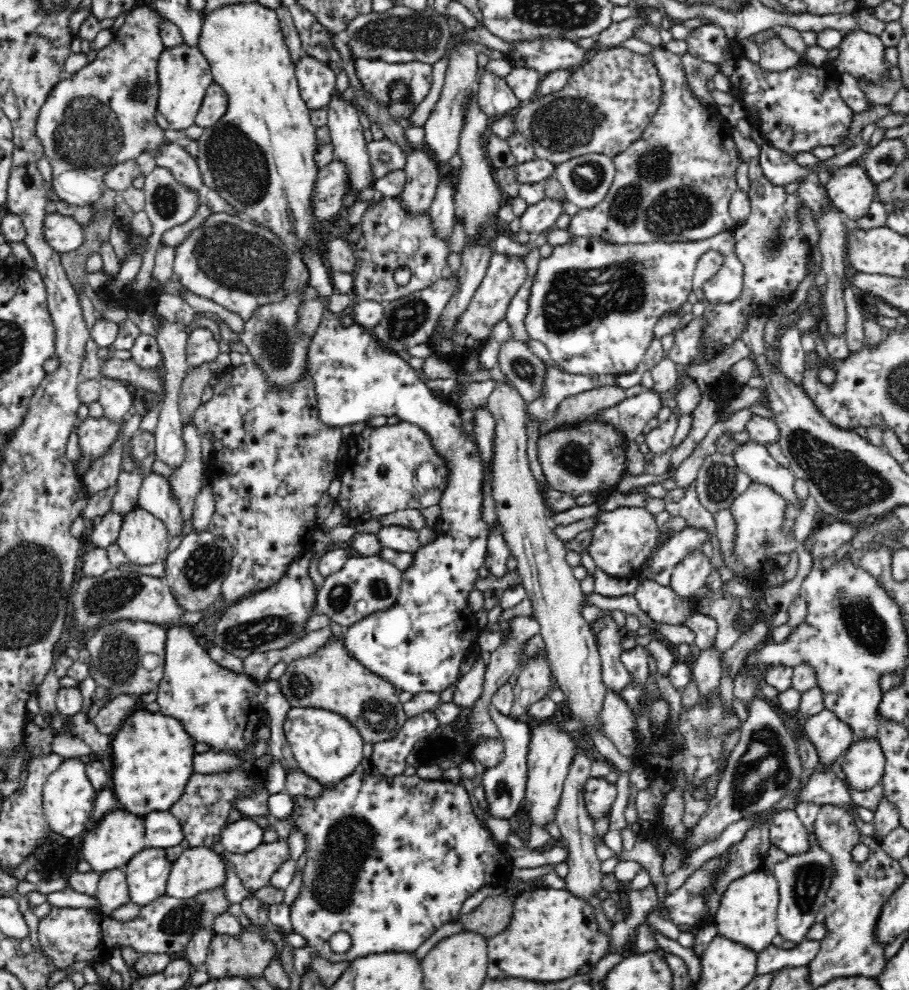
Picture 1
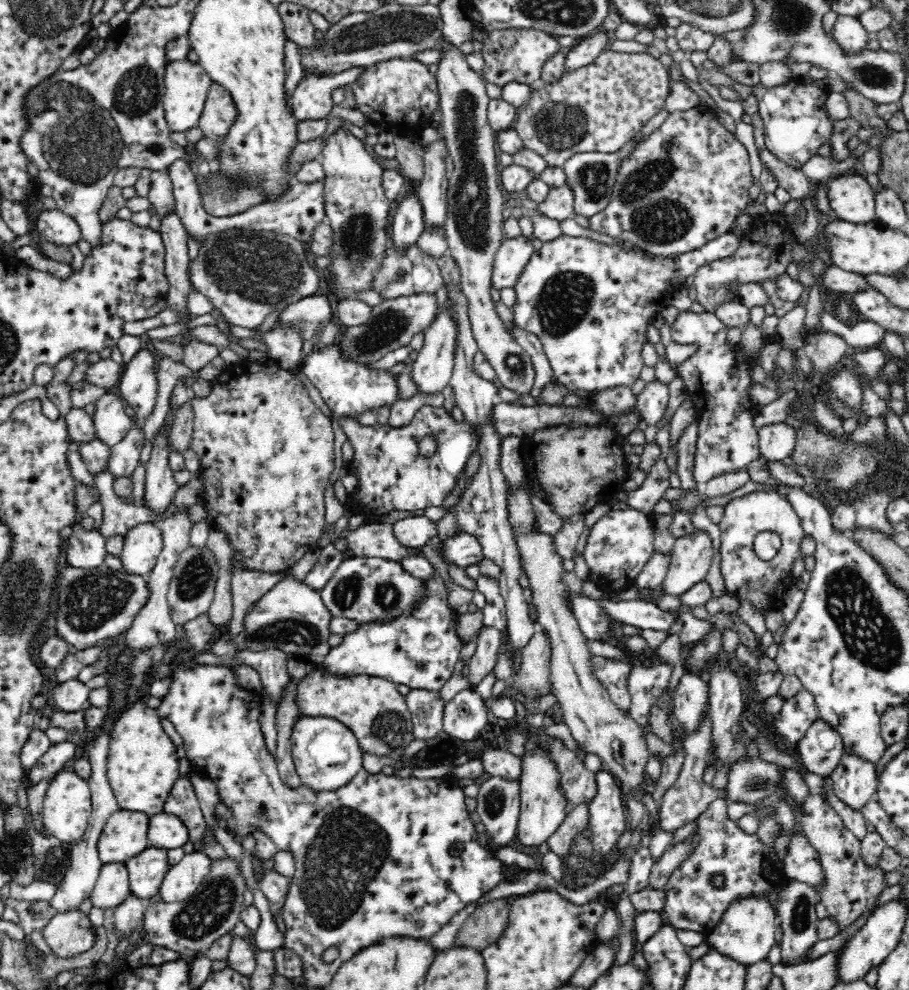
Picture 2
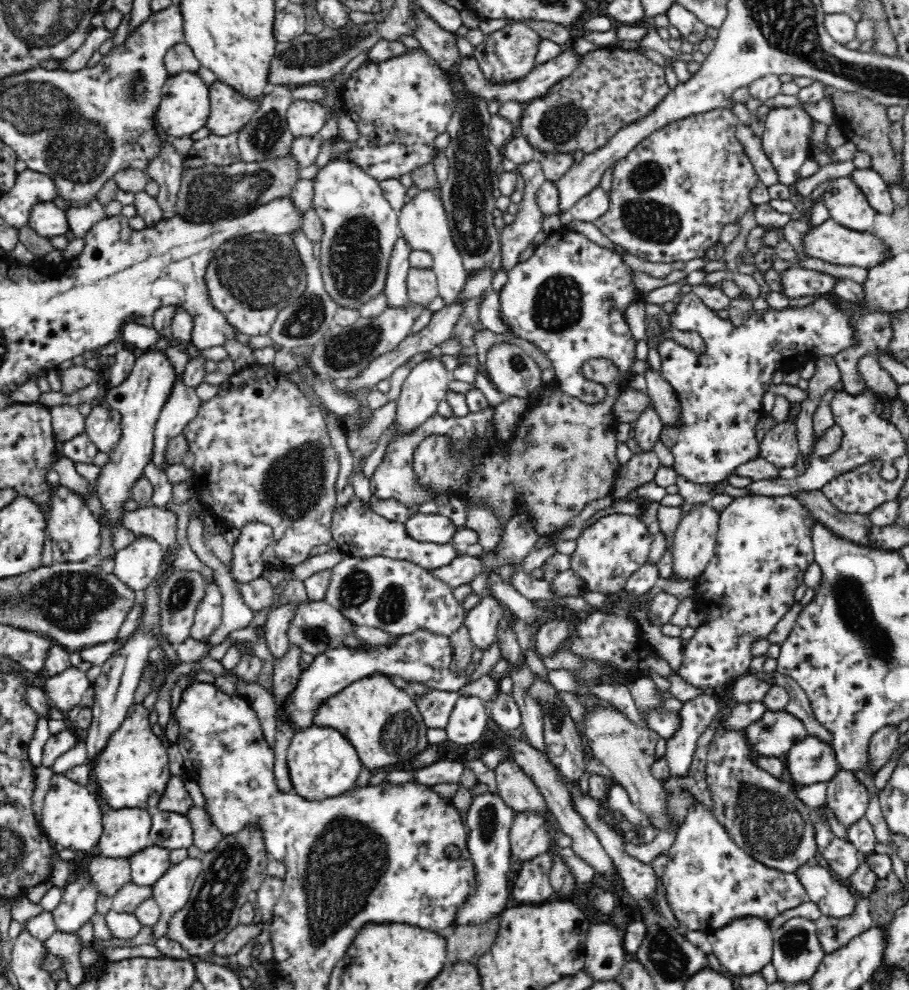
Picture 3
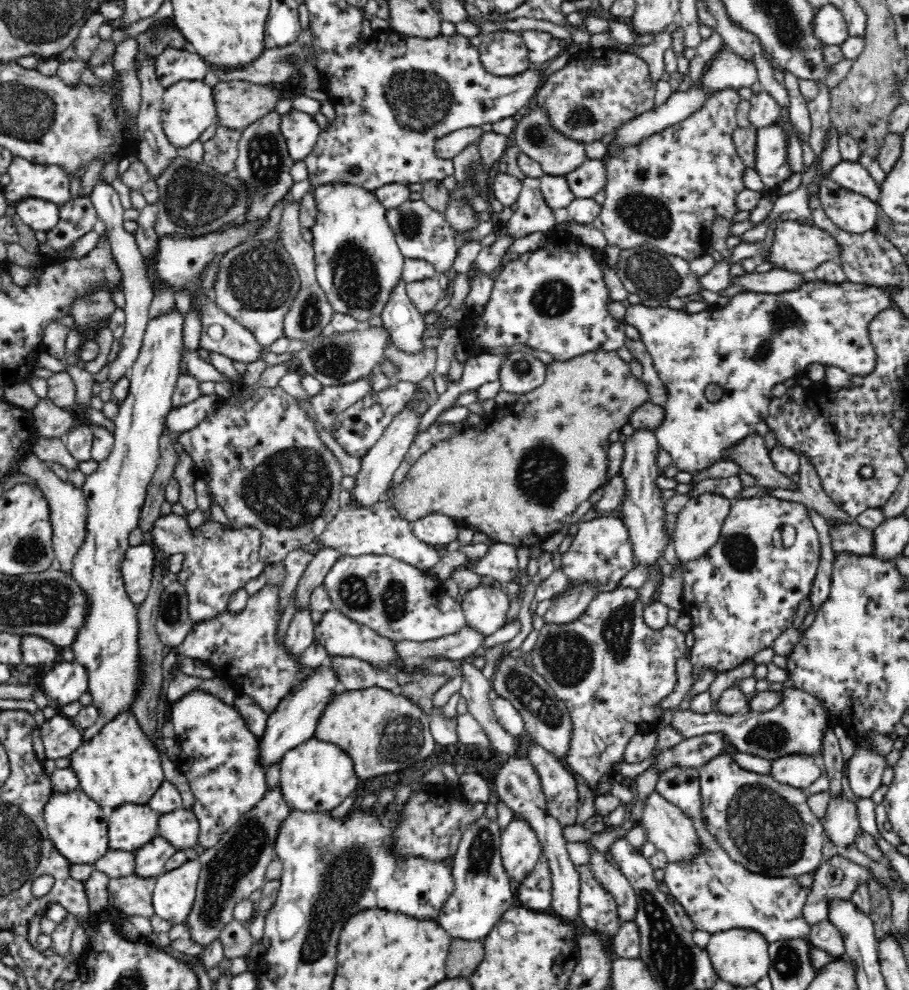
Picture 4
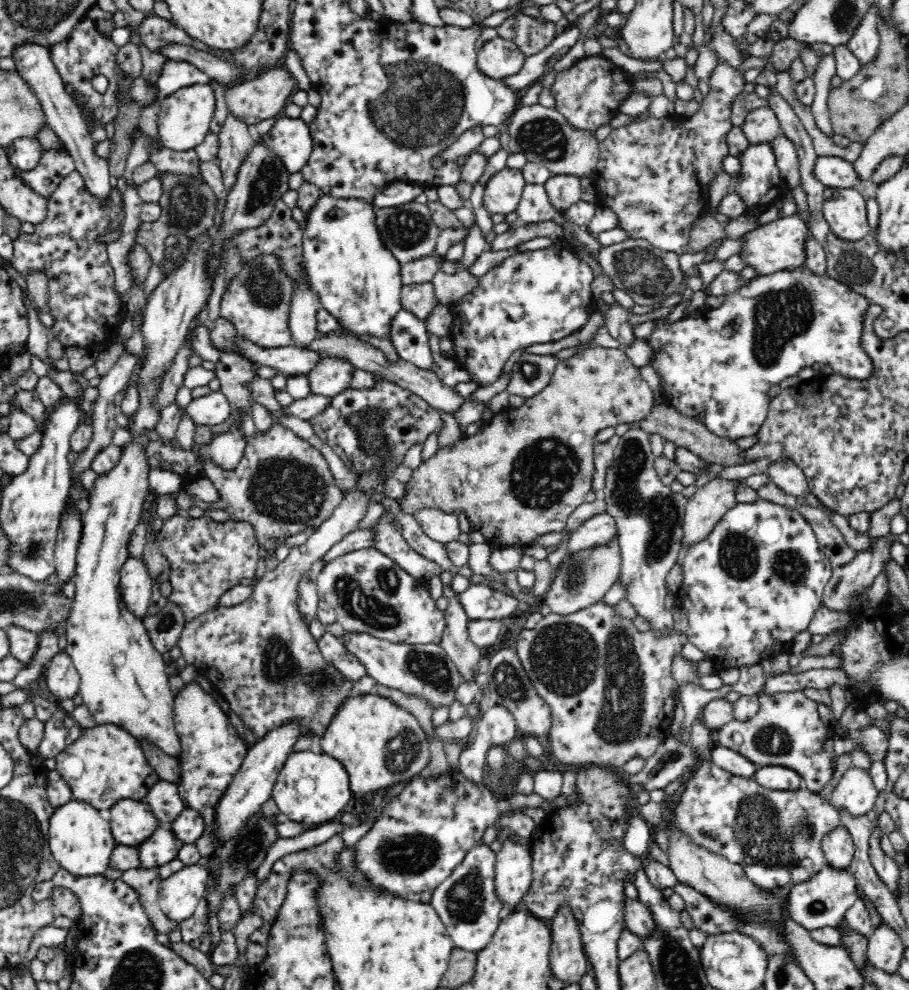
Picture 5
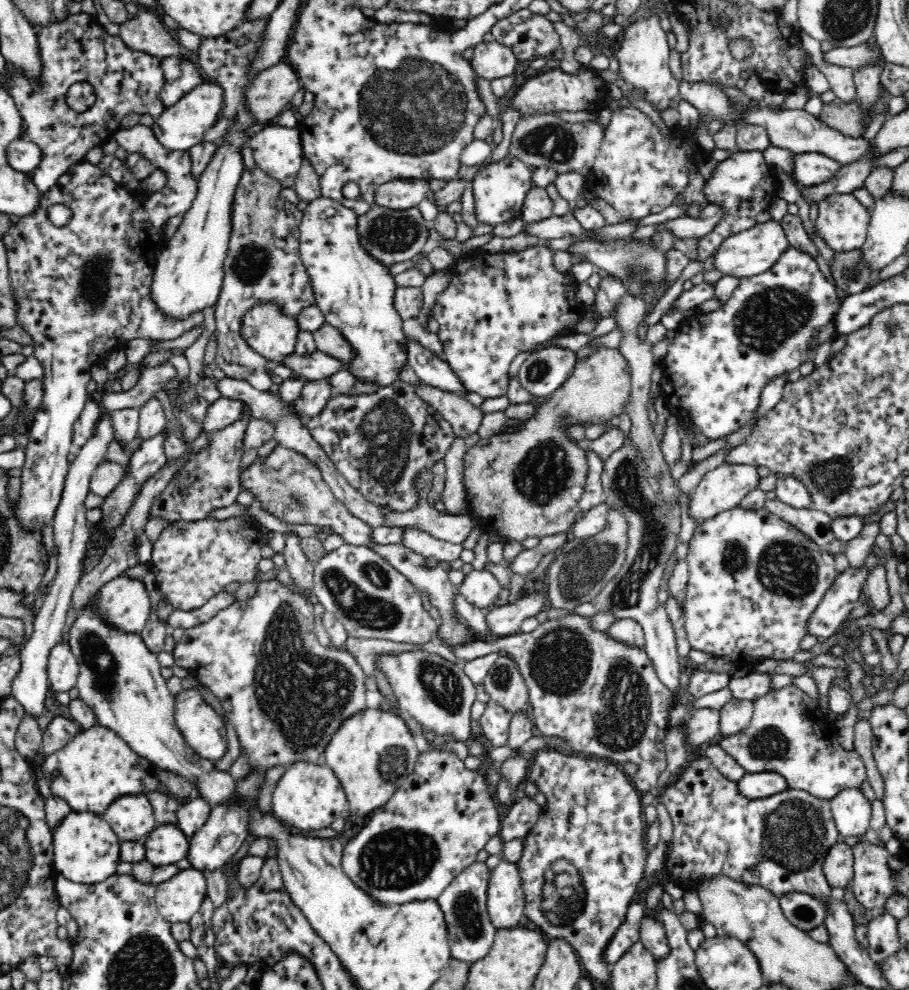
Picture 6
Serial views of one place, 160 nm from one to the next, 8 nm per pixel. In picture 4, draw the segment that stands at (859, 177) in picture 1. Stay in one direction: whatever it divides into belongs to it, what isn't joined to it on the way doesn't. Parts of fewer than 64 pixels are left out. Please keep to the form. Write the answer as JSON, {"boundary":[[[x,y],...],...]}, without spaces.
{"boundary":[[[816,154],[812,181],[820,180],[819,194],[822,207],[829,220],[832,220],[844,234],[864,234],[873,231],[877,224],[880,207],[862,194],[842,188],[823,176],[821,154]]]}

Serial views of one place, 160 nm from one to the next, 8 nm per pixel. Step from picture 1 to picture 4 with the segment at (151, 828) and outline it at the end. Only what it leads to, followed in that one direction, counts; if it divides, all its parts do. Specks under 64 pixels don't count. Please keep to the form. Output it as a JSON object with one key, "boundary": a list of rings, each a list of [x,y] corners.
{"boundary":[[[187,809],[160,815],[160,818],[158,818],[158,827],[160,827],[161,836],[168,842],[171,842],[172,846],[175,846],[178,851],[197,845],[199,821]]]}

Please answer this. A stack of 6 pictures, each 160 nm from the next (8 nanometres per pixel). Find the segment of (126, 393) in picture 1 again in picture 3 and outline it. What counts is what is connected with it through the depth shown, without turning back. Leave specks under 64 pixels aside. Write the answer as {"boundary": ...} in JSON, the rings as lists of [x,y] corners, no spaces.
{"boundary":[[[102,405],[89,408],[85,415],[85,432],[98,451],[112,452],[120,440],[120,417],[110,416],[110,408]]]}

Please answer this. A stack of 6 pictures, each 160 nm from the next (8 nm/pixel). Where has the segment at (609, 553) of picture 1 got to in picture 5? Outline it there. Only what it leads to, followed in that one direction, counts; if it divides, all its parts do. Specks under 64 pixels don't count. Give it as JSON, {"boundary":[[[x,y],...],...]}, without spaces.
{"boundary":[[[600,512],[596,516],[588,518],[575,531],[569,533],[568,550],[579,553],[586,548],[606,544],[616,534],[617,528],[614,517],[606,512]]]}

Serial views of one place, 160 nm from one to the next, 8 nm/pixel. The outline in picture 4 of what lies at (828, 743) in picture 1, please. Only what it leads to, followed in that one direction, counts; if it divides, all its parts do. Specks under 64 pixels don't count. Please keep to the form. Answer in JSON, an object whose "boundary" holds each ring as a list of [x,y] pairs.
{"boundary":[[[786,756],[771,762],[768,775],[778,782],[806,790],[822,771],[819,760],[808,756]]]}

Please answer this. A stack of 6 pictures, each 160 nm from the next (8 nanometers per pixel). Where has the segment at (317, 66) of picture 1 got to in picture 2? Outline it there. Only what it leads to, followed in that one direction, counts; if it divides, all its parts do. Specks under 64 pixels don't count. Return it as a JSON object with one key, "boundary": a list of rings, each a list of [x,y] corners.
{"boundary":[[[356,66],[337,75],[306,74],[294,89],[290,107],[294,120],[318,120],[328,116],[332,107],[332,90],[352,84],[366,70],[366,66]]]}

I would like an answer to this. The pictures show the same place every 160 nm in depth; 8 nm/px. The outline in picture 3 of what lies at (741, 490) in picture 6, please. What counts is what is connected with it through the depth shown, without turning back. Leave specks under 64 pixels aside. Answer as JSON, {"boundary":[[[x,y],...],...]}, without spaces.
{"boundary":[[[709,503],[692,505],[692,508],[683,514],[682,520],[673,534],[673,549],[671,550],[673,574],[692,580],[704,572],[704,568],[708,566],[708,562],[715,554],[719,518],[720,510],[716,510],[715,506]]]}

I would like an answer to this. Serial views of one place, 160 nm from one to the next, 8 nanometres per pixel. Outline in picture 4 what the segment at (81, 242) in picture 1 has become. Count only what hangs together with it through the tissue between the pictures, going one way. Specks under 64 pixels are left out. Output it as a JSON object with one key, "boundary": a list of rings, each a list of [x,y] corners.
{"boundary":[[[27,197],[17,203],[14,214],[20,217],[32,231],[46,233],[51,230],[59,220],[59,206],[40,198]]]}

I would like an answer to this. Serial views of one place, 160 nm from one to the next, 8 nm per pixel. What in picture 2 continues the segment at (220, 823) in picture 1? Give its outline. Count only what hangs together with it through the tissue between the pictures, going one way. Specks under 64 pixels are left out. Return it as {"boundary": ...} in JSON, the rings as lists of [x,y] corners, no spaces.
{"boundary":[[[187,776],[176,780],[176,784],[172,786],[172,790],[164,802],[163,812],[178,816],[188,828],[189,841],[193,842],[196,850],[201,850],[207,823],[203,818],[200,805],[198,805],[194,787]]]}

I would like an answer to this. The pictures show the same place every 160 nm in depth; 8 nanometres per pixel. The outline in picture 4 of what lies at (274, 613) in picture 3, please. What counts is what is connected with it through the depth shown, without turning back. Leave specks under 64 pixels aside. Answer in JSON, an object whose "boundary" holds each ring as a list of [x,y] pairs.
{"boundary":[[[324,546],[324,548],[314,554],[298,582],[297,608],[309,606],[312,591],[323,584],[327,572],[336,564],[337,560],[340,560],[342,555],[339,550],[331,546]]]}

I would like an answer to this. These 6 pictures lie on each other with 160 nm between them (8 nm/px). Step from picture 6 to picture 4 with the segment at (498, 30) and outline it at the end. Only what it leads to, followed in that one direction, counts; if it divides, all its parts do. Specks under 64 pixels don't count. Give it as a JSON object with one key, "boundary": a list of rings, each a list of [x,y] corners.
{"boundary":[[[520,30],[518,35],[528,49],[530,64],[551,62],[561,54],[560,39],[554,37],[550,32],[540,30]]]}

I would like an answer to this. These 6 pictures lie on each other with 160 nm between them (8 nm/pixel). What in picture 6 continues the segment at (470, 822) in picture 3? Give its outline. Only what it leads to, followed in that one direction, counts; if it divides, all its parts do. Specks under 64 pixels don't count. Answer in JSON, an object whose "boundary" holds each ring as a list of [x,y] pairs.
{"boundary":[[[472,863],[464,869],[437,898],[448,927],[448,946],[451,959],[469,965],[479,962],[488,955],[494,942],[496,927],[490,922],[486,908],[487,886],[491,871],[484,863]]]}

